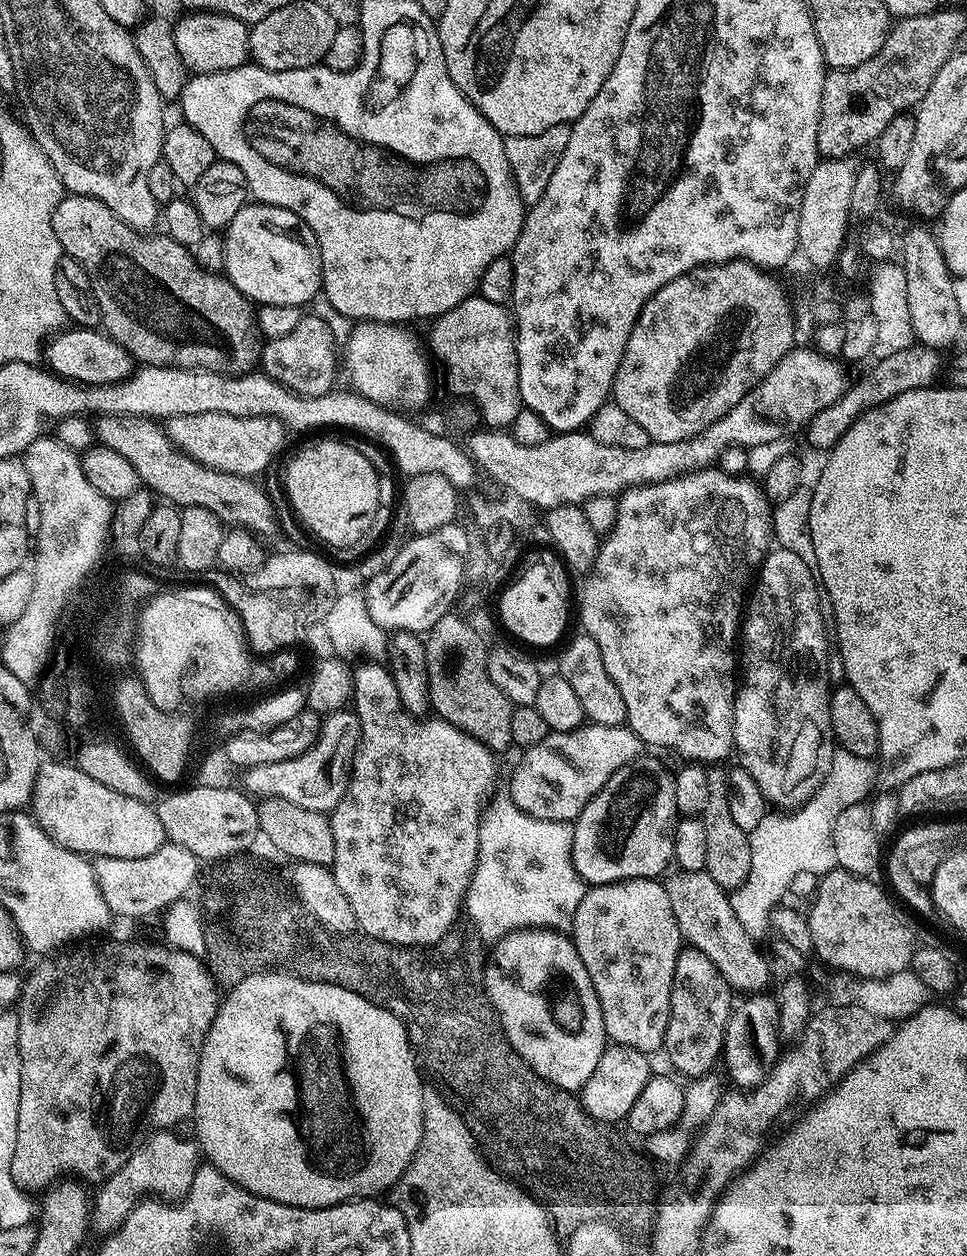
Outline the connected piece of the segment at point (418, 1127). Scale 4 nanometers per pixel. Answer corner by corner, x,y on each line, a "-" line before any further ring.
261,970
227,989
220,1001
214,1022
204,1039
198,1062
198,1086
194,1098
191,1123
196,1123
195,1139
207,1163
230,1178
242,1190
258,1198
273,1200
295,1208
329,1208
348,1200
376,1198
396,1187
410,1166
424,1133
425,1085
420,1085
418,1057
408,1040
404,1021
388,1009
360,997
342,986
304,980
284,970

